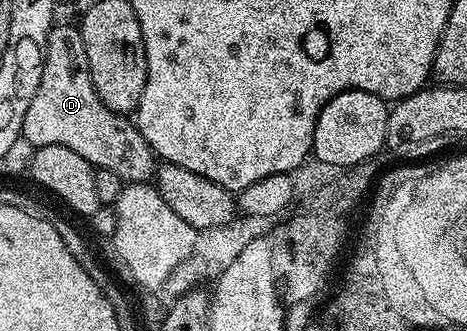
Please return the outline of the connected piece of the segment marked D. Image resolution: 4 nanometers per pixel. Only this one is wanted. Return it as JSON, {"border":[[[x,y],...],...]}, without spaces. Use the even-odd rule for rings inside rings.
{"border":[[[54,24],[49,30],[49,37],[43,42],[43,52],[43,75],[39,79],[39,87],[35,87],[31,107],[27,107],[27,115],[23,115],[21,136],[25,137],[34,149],[68,147],[69,150],[75,151],[75,155],[83,155],[83,159],[87,159],[87,163],[92,165],[94,170],[115,171],[115,175],[119,175],[126,183],[152,182],[159,165],[158,158],[147,139],[143,139],[143,135],[137,130],[136,124],[128,116],[111,111],[105,106],[103,99],[99,99],[91,83],[91,71],[87,67],[87,47],[81,38],[80,28],[76,24]]]}

